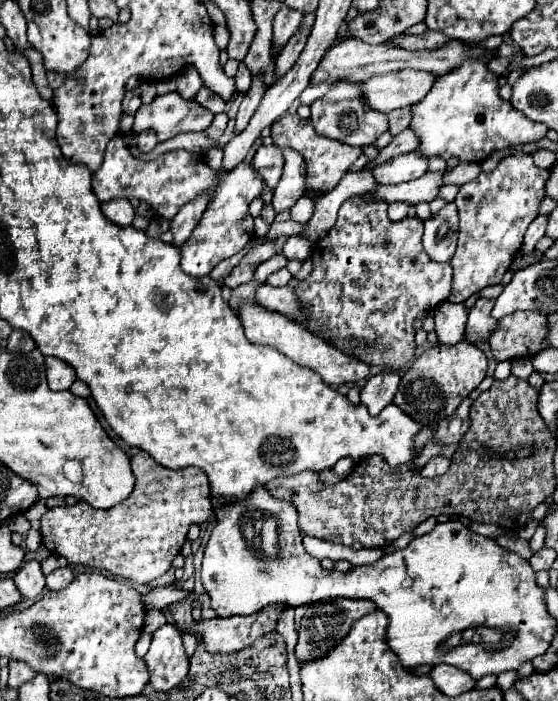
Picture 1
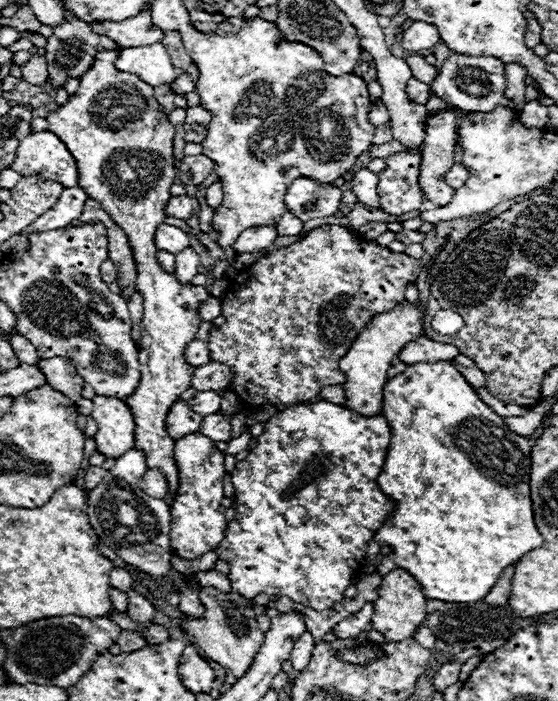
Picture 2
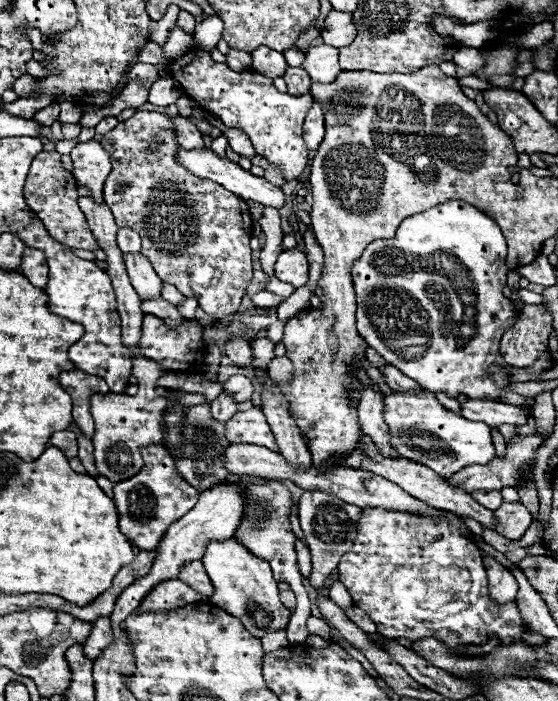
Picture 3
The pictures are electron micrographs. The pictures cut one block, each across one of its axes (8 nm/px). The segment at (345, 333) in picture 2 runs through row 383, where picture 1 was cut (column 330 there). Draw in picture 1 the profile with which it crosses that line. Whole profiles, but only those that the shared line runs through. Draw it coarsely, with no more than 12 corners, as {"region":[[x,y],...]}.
{"region":[[348,198],[294,292],[310,332],[370,366],[414,360],[452,266],[422,220]]}

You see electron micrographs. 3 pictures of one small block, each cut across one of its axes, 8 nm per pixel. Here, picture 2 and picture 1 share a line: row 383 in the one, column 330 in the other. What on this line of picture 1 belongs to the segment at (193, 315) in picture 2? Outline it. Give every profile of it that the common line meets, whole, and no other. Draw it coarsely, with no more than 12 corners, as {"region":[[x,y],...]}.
{"region":[[285,114],[272,124],[278,146],[306,162],[306,188],[330,192],[362,154]]}

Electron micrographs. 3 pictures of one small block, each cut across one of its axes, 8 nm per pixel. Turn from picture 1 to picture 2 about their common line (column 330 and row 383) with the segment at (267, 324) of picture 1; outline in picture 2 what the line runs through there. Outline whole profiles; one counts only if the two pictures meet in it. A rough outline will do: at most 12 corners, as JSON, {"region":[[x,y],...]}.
{"region":[[396,304],[374,316],[340,360],[346,404],[382,412],[386,372],[424,314]]}

